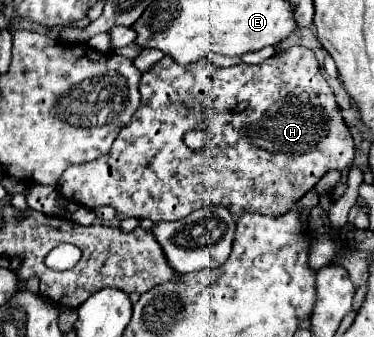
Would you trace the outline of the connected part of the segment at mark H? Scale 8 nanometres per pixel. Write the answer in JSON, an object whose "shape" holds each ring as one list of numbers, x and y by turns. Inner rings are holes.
{"shape":[[290,47,286,51,276,51,266,63,262,65,232,65,232,67,216,67,210,59,200,59,200,61,194,61,190,65,178,65,172,57,164,57,162,61,156,63,156,67,150,67,146,73,142,73,142,79,140,79,140,95,142,95,142,107,134,113,134,119,120,131,118,139,114,141,112,149,108,155,102,155,102,159,94,159,90,163,84,163,84,165,70,165,64,173,62,173,62,183,58,179,58,191,62,191,62,195,74,203,80,203,88,209,96,209,96,207,102,207,102,205,112,205,116,207,120,219,124,217,136,217,136,219,142,219,142,217,148,217,152,219,154,223,158,221,178,221,178,219,184,219,188,213,192,213,194,209,200,209,200,207,206,207,206,205,222,205,226,207,234,217,240,217,244,213,260,213,260,215,268,215,268,217,280,217,284,215,286,211,290,211,310,189,314,189,314,185,332,169,336,171,344,171,344,169,350,169,354,165,354,139,352,139,352,133,350,129,346,127,344,119,342,119,342,113,338,111,338,103,336,103,336,97,328,85,328,81,324,79,324,75,320,73,320,67,318,67,318,61,314,57,314,53,308,49,308,47],[240,101,246,101,246,109,240,113,240,115,234,115,232,109,236,107,236,103],[192,129,204,129,208,131,210,139,206,143,204,149,188,149,182,141,184,133,186,131,192,131]]}

